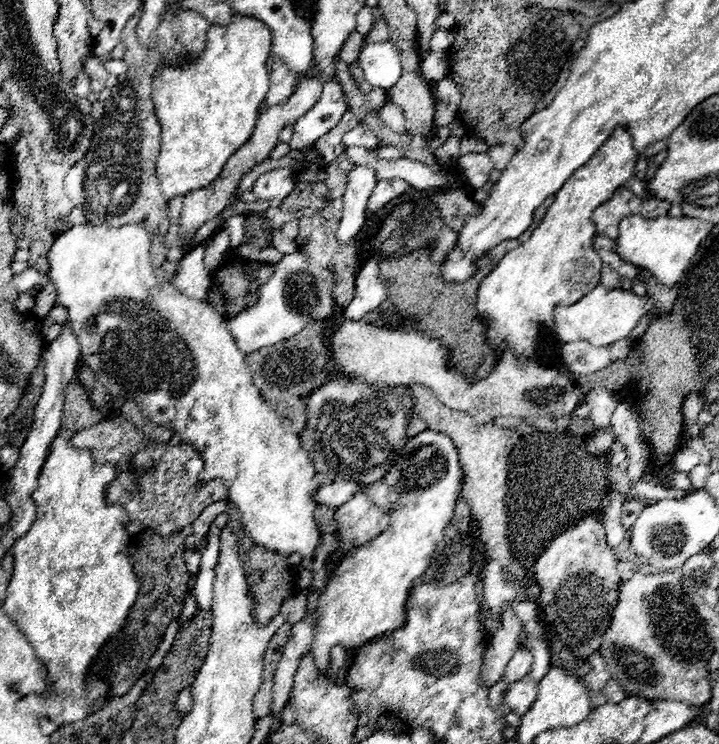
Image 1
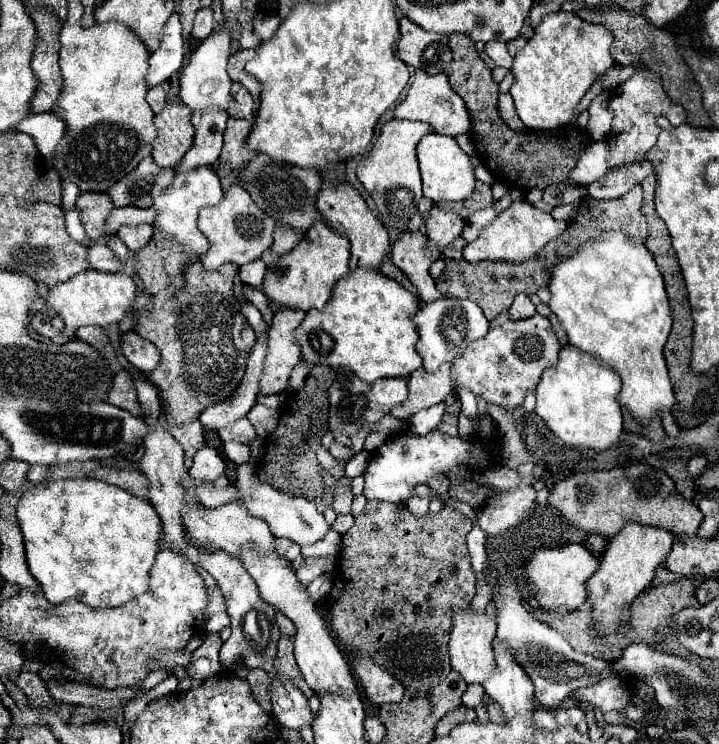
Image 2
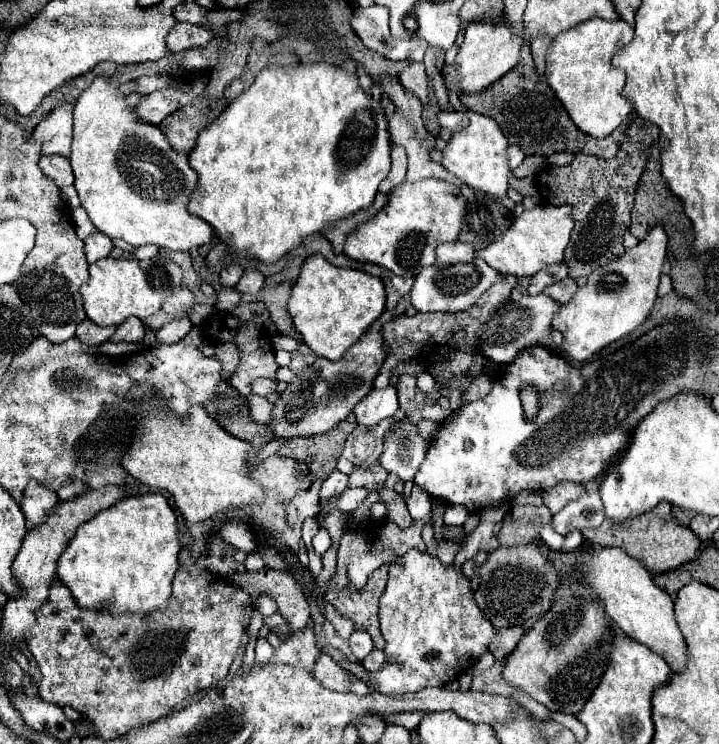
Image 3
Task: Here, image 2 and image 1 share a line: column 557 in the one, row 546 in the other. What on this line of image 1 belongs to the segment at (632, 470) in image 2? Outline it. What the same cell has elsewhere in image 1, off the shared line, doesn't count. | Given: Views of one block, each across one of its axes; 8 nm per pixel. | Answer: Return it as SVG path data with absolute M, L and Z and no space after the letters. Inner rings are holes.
M410 386L414 394L420 394L420 398L432 398L432 406L418 406L414 412L426 422L430 430L442 432L454 440L454 446L460 456L460 468L464 472L462 478L462 496L466 498L468 506L472 508L472 516L478 524L483 554L486 560L493 559L500 562L508 580L512 580L520 588L522 600L534 602L540 594L538 584L534 582L534 572L524 570L524 564L518 560L518 554L510 550L508 542L508 510L506 510L506 484L508 484L508 456L518 442L520 434L514 428L500 428L494 422L480 424L470 414L450 410L446 408L432 390L424 390L424 386ZM426 394L426 396L422 396Z

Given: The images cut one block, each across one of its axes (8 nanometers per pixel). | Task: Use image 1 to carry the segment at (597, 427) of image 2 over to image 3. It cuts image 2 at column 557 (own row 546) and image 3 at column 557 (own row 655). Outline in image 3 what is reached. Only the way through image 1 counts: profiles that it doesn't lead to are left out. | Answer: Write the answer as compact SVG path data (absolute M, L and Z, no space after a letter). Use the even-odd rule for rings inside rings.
M652 228L650 234L634 248L626 250L622 258L594 270L588 276L586 286L578 288L572 300L560 306L552 320L552 326L562 332L562 350L572 360L580 364L594 360L600 350L632 334L648 318L656 300L662 262L666 260L666 244L668 238L664 228Z

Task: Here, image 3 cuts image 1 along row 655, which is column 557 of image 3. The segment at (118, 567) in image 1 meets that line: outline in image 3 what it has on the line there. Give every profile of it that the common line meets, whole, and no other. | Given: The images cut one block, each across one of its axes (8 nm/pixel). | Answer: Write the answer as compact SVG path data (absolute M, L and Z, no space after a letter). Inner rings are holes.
M592 18L592 20L586 20L586 22L566 30L566 32L558 34L552 40L550 48L548 48L548 54L546 54L546 82L556 92L560 102L564 104L568 116L588 136L606 138L622 124L622 120L626 120L632 114L630 100L622 98L622 88L624 88L624 82L626 82L626 74L624 74L624 70L612 66L612 62L610 62L616 50L620 50L620 48L624 48L626 44L632 42L632 34L634 34L634 30L624 20L608 22L608 20L602 20L602 18Z

